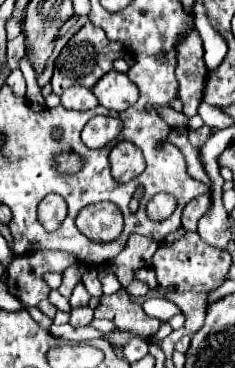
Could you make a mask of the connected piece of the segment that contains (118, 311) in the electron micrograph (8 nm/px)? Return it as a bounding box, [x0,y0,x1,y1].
[95,289,161,337]

